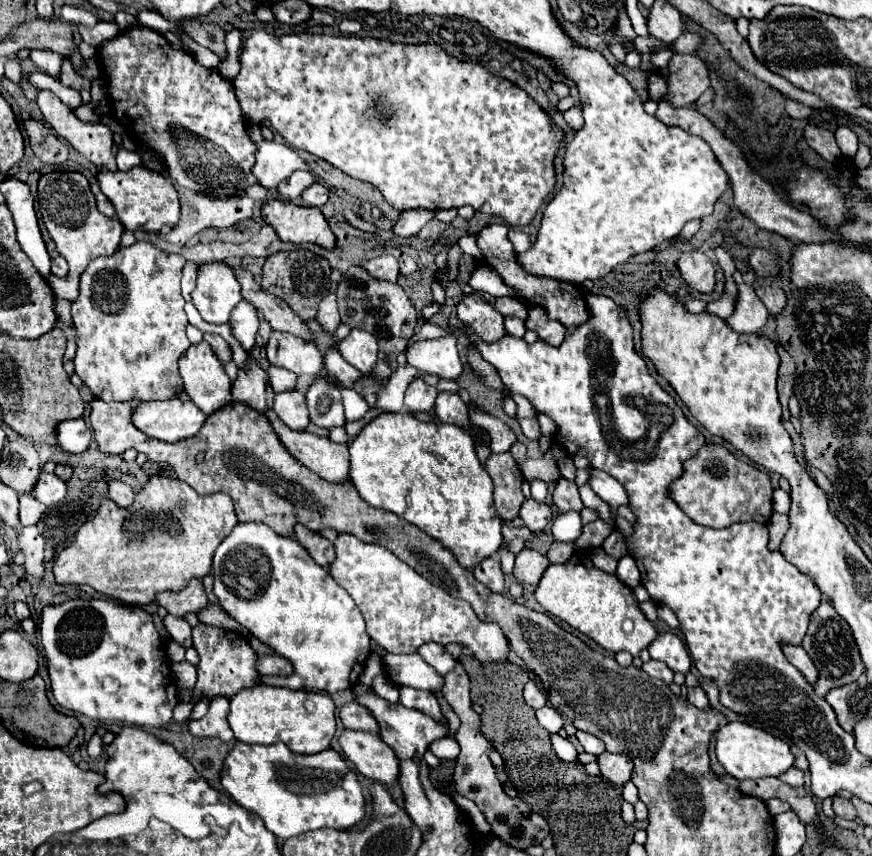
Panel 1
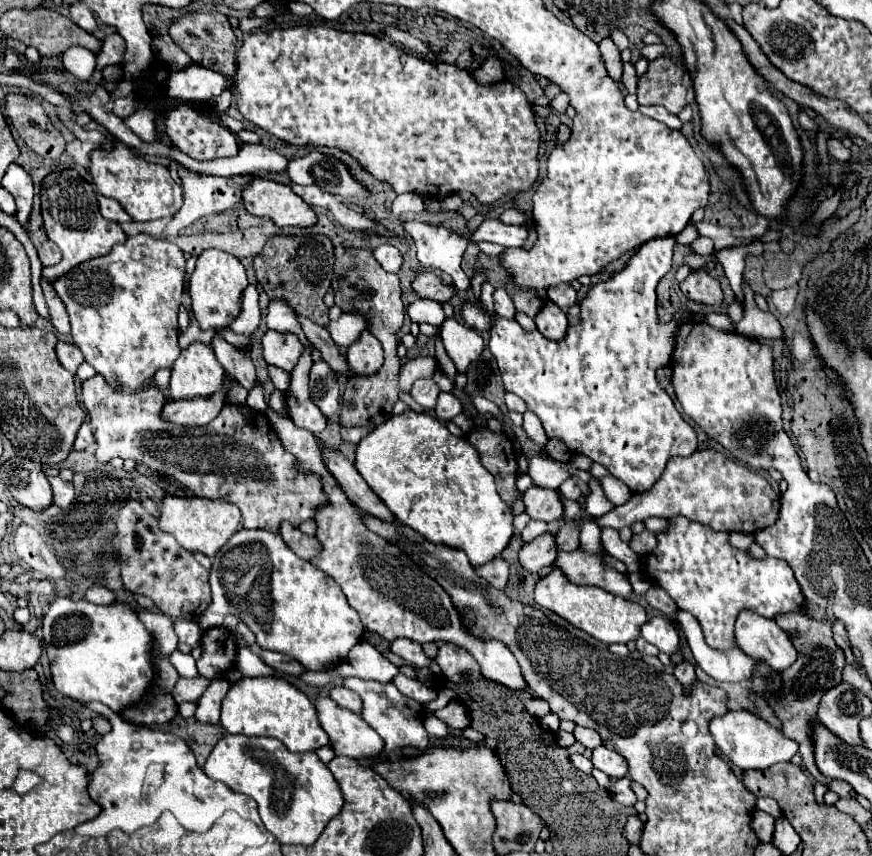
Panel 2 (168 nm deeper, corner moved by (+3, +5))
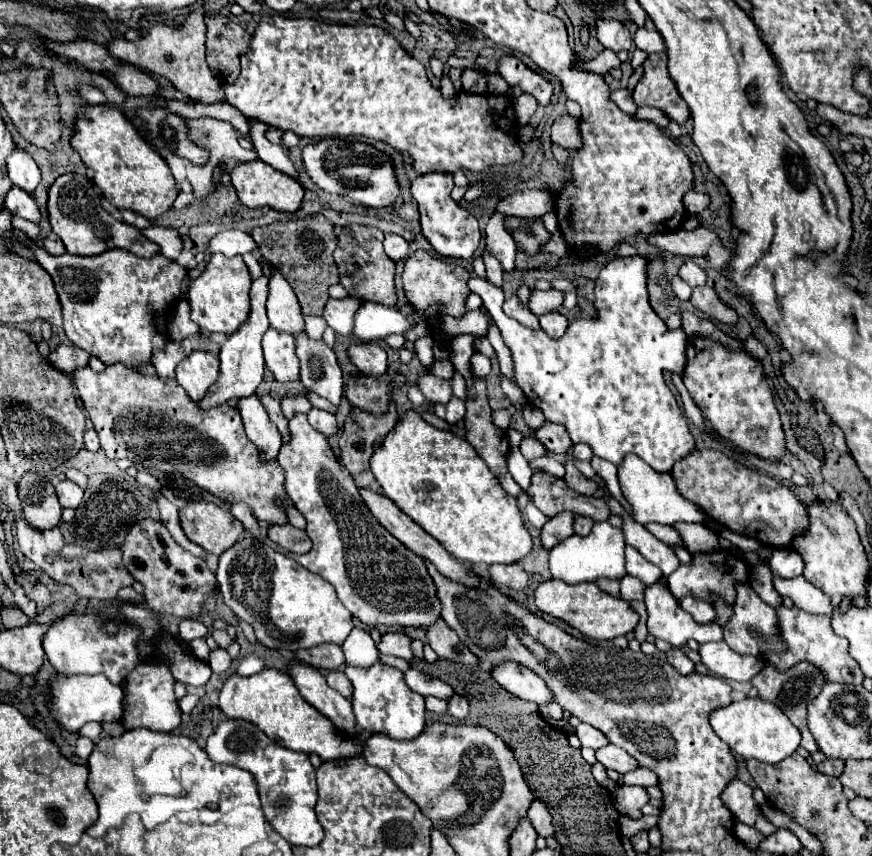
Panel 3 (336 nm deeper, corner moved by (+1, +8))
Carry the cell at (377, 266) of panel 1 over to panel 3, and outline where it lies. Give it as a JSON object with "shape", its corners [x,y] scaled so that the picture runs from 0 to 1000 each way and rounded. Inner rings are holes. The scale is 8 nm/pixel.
{"shape":[[[443,273],[440,278],[440,294],[445,297],[445,301],[450,301],[452,306],[459,306],[468,299],[470,294],[470,285],[461,278],[461,276],[454,276],[454,273]]]}

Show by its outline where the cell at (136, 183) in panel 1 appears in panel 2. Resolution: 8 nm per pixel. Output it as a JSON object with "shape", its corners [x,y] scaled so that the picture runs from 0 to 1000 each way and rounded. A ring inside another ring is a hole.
{"shape":[[[131,165],[128,174],[106,174],[103,204],[112,223],[124,232],[133,232],[154,258],[197,254],[209,242],[209,221],[200,214],[195,200],[188,193],[167,188],[138,165]]]}

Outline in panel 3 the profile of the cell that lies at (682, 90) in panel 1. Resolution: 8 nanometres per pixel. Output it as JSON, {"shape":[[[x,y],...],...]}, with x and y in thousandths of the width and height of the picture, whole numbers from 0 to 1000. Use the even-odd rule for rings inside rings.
{"shape":[[[764,61],[743,63],[739,72],[739,89],[729,98],[727,119],[732,124],[750,124],[764,131],[778,145],[784,145],[791,136],[791,126],[780,112],[764,77]]]}

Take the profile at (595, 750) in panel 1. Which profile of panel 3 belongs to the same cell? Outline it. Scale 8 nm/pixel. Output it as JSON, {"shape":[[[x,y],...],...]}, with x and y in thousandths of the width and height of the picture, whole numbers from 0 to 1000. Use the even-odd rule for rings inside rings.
{"shape":[[[665,846],[665,848],[661,850],[661,857],[663,857],[667,871],[677,871],[677,874],[681,874],[681,876],[686,876],[686,874],[690,874],[690,871],[697,869],[697,862],[690,860],[688,853],[683,853],[683,850],[677,848],[677,846]]]}

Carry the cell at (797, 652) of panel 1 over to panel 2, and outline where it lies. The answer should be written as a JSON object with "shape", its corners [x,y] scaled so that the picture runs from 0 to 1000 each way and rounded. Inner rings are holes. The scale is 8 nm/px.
{"shape":[[[851,714],[842,732],[842,751],[856,765],[878,775],[888,784],[897,784],[913,772],[913,761],[901,737],[888,723],[878,723],[867,714]]]}

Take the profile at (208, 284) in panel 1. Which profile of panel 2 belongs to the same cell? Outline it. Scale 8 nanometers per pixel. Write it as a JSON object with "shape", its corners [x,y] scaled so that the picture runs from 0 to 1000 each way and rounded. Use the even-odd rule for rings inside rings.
{"shape":[[[239,291],[229,298],[225,314],[218,326],[220,366],[232,384],[255,384],[261,382],[278,363],[278,340],[284,335],[280,310],[264,296],[252,291]]]}

